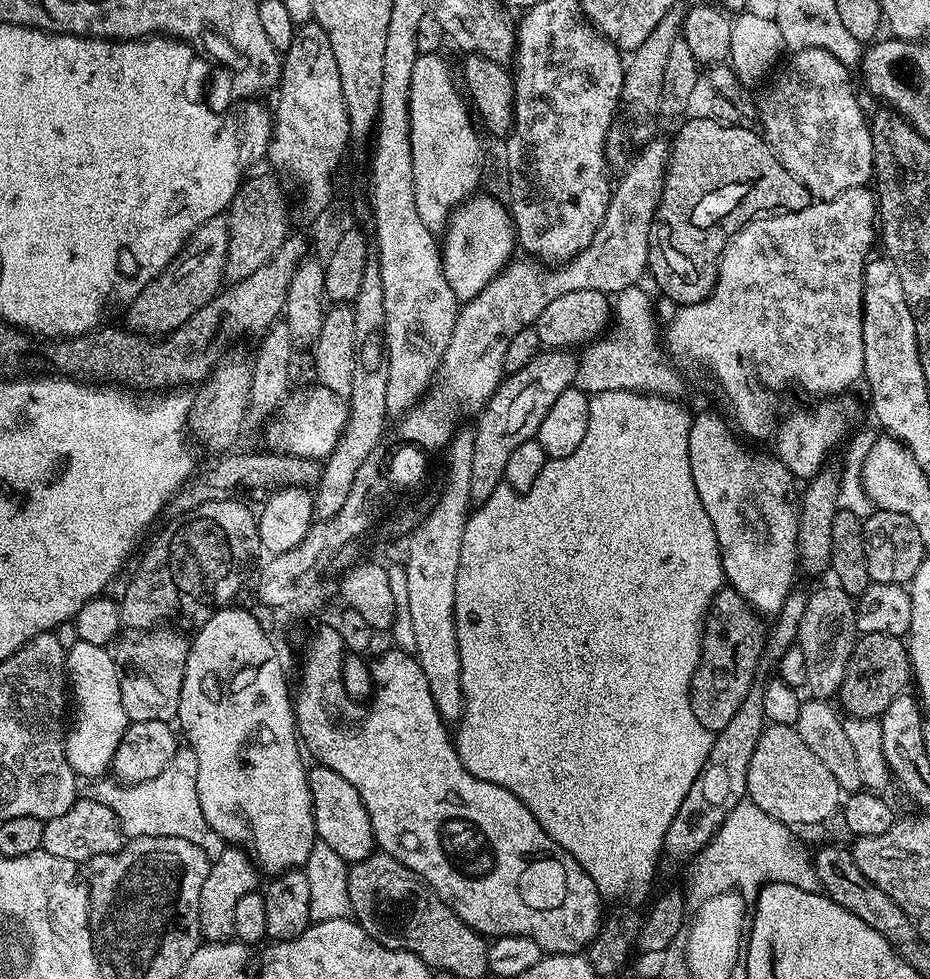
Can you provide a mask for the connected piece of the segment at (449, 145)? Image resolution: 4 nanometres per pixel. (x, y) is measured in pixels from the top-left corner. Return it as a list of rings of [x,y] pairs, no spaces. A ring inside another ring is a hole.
[[[427,52],[417,56],[414,62],[410,90],[414,202],[418,206],[418,218],[422,218],[428,228],[440,230],[447,225],[452,209],[469,195],[472,189],[468,188],[474,187],[480,180],[481,133],[461,89],[458,84],[456,89],[451,74],[444,69],[443,58]]]

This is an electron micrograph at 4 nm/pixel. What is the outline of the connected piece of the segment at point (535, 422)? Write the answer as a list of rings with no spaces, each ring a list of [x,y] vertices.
[[[542,350],[542,358],[536,356],[530,358],[530,362],[526,362],[526,366],[522,366],[522,370],[505,375],[499,386],[496,387],[495,394],[484,403],[483,408],[475,417],[475,420],[477,419],[476,428],[474,427],[472,432],[474,438],[473,501],[488,500],[498,485],[504,483],[506,462],[514,455],[514,450],[518,450],[518,446],[522,446],[522,442],[535,437],[536,431],[542,426],[542,418],[546,418],[550,406],[554,406],[554,402],[558,402],[558,394],[562,393],[562,390],[556,390],[556,386],[550,386],[550,350]]]

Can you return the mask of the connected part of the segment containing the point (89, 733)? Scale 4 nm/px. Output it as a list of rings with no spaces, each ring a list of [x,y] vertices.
[[[76,640],[73,643],[73,648],[69,647],[66,652],[66,680],[70,685],[70,696],[76,699],[76,721],[71,721],[70,727],[67,729],[64,737],[64,749],[66,750],[66,758],[70,762],[70,766],[76,771],[77,777],[84,778],[84,776],[96,776],[92,778],[100,778],[104,771],[108,772],[112,767],[112,759],[114,758],[115,751],[118,750],[118,744],[122,740],[122,736],[129,726],[129,718],[126,714],[126,706],[122,706],[122,690],[120,689],[120,669],[116,666],[115,655],[108,648],[102,646],[94,646],[91,642],[82,642]]]

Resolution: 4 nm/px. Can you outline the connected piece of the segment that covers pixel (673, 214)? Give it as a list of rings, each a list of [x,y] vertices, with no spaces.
[[[711,115],[696,116],[693,120],[688,120],[676,132],[676,137],[670,140],[670,155],[668,158],[668,167],[664,170],[664,189],[660,195],[660,204],[656,208],[656,218],[654,221],[654,244],[658,249],[660,247],[660,260],[653,259],[650,264],[650,276],[656,279],[656,284],[676,303],[676,306],[685,304],[697,304],[702,302],[714,290],[716,279],[720,273],[720,256],[726,250],[730,238],[744,225],[749,224],[751,220],[757,219],[761,214],[772,214],[777,210],[782,212],[797,212],[805,206],[813,203],[814,197],[808,193],[806,186],[778,162],[774,150],[765,142],[763,135],[759,131],[751,132],[745,126],[734,124],[720,124],[717,120],[712,119]]]

